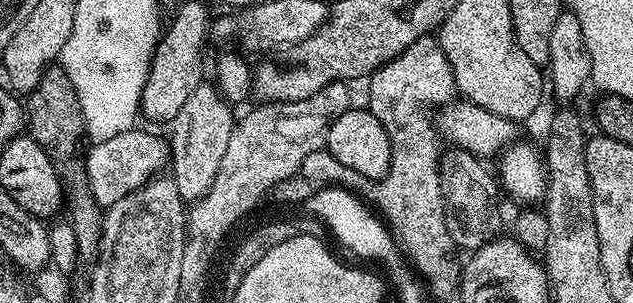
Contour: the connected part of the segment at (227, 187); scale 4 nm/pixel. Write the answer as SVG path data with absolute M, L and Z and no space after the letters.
M345 82L328 84L323 90L317 91L311 98L300 99L299 102L287 103L260 103L256 105L242 121L234 127L231 134L231 142L227 151L223 154L223 160L219 162L219 171L212 182L211 190L203 198L194 201L194 204L186 213L186 242L183 256L193 256L197 260L197 268L205 268L209 254L217 242L217 238L223 234L223 230L239 216L245 215L245 210L253 212L257 204L268 195L276 182L296 175L302 166L303 159L325 148L327 134L340 114L351 107L353 100L349 94L350 85Z

